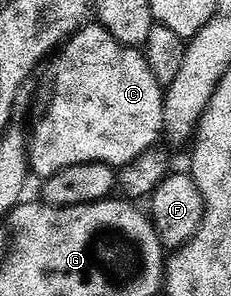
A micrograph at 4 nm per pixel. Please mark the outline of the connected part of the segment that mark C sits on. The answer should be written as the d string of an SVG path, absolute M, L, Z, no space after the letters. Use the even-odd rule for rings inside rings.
M101 25L90 26L82 26L57 52L53 60L54 88L50 91L50 104L42 119L36 120L34 128L28 131L30 170L42 181L72 165L106 163L115 169L127 167L140 153L159 146L158 138L166 127L164 88L152 77L145 54L139 48L117 43Z

